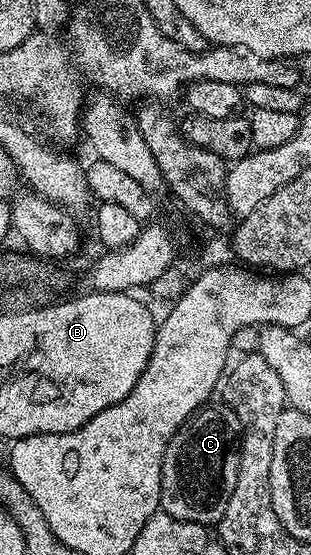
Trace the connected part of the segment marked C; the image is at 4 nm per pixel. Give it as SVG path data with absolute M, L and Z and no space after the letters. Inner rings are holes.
M206 404L197 411L171 436L165 449L161 465L161 504L164 513L179 520L191 520L202 524L216 524L221 521L223 512L235 492L235 476L243 457L243 431L239 416L224 404Z

